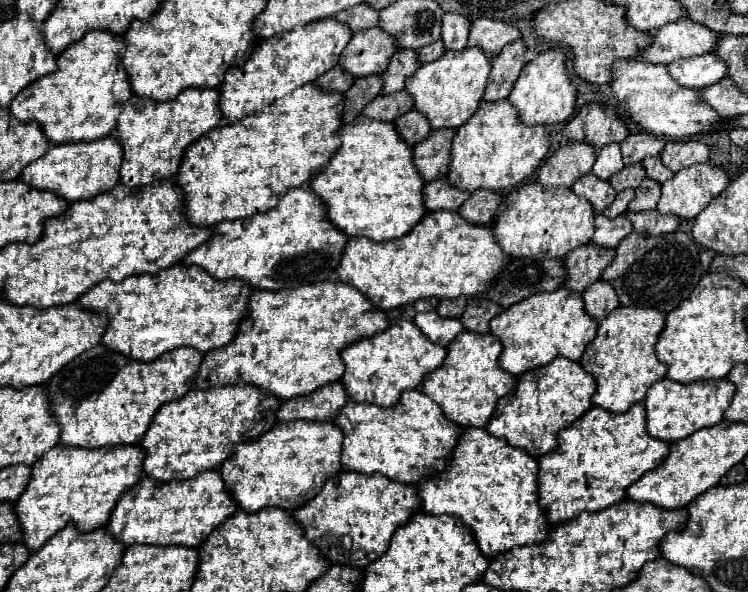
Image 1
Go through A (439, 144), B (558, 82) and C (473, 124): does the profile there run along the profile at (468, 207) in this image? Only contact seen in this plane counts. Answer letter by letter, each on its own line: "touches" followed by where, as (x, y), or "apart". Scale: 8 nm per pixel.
A: apart
B: apart
C: touches (488, 189)

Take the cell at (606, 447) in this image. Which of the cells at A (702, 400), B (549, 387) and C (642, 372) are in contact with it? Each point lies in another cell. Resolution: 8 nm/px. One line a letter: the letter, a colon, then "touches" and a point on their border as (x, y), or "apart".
A: touches (647, 430)
B: touches (562, 429)
C: touches (614, 411)

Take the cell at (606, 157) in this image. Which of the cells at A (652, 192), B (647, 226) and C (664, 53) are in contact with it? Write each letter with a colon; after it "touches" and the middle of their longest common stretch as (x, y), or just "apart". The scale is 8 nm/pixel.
A: apart
B: apart
C: apart

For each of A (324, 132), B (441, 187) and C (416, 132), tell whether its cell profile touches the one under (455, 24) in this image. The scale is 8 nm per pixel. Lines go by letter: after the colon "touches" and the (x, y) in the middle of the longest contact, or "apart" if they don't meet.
A: apart
B: apart
C: apart

